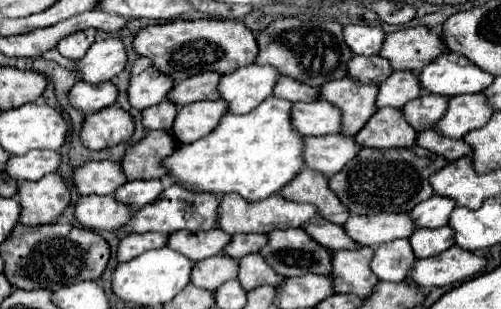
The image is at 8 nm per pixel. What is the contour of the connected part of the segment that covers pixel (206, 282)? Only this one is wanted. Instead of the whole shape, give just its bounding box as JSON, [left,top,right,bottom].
[192,254,238,292]

